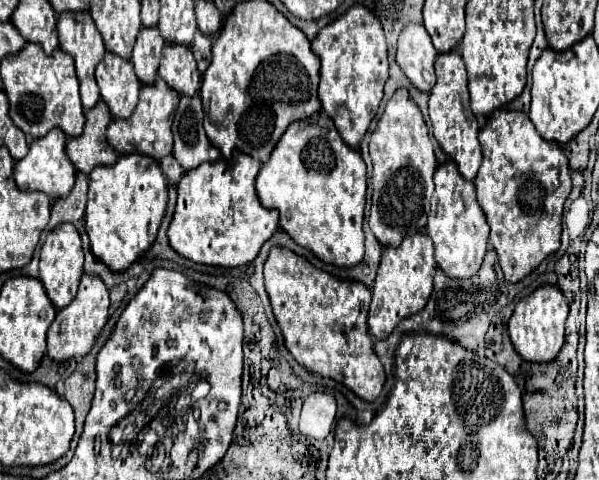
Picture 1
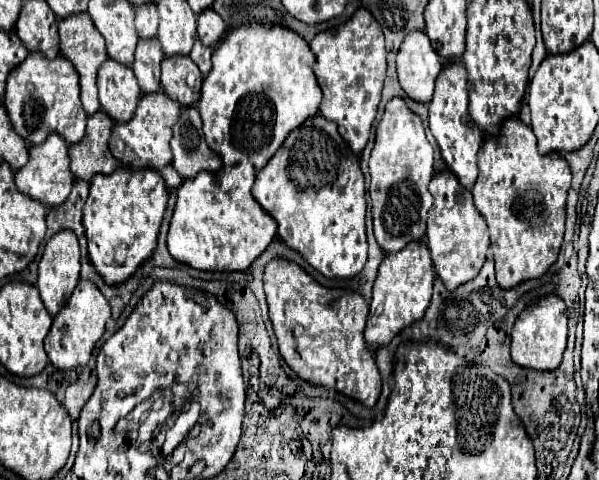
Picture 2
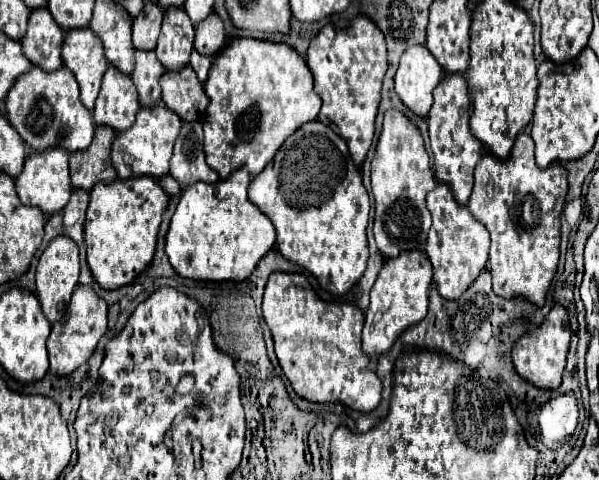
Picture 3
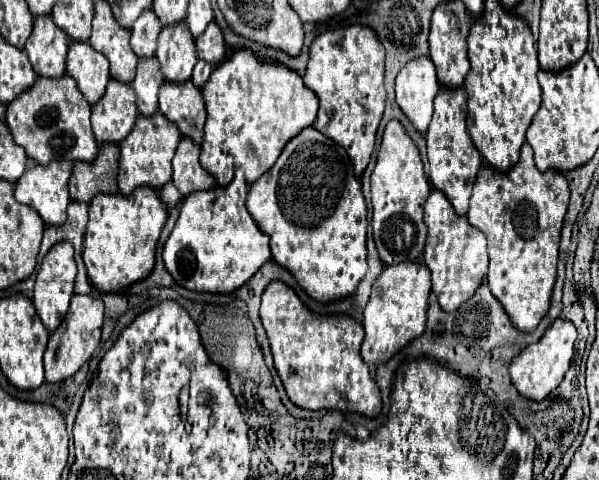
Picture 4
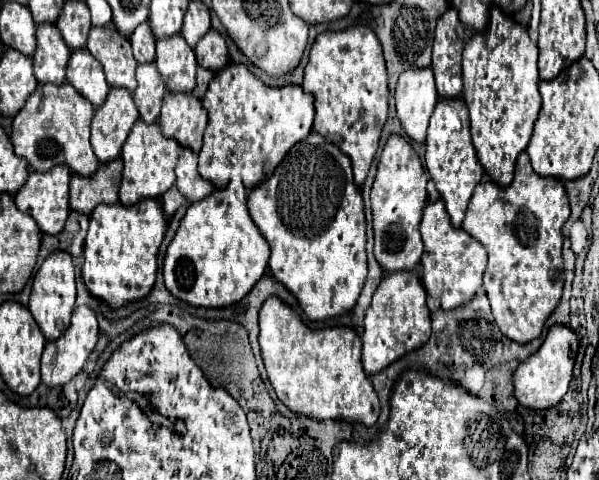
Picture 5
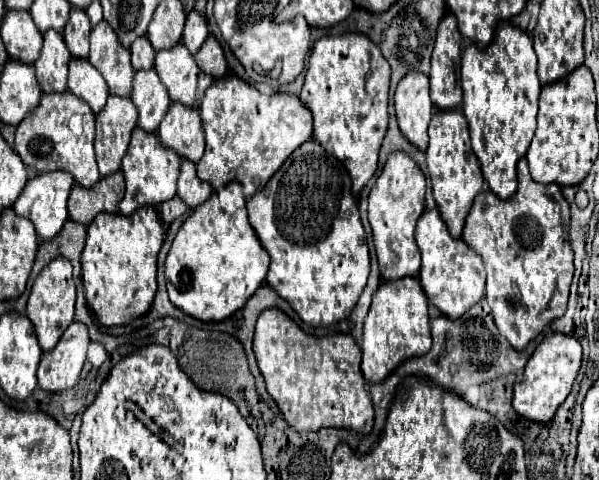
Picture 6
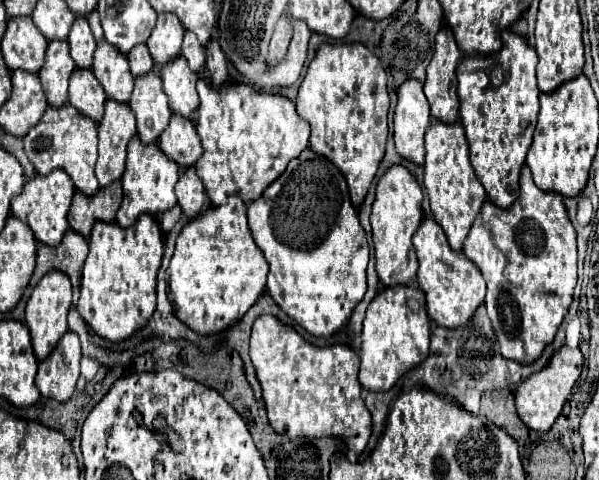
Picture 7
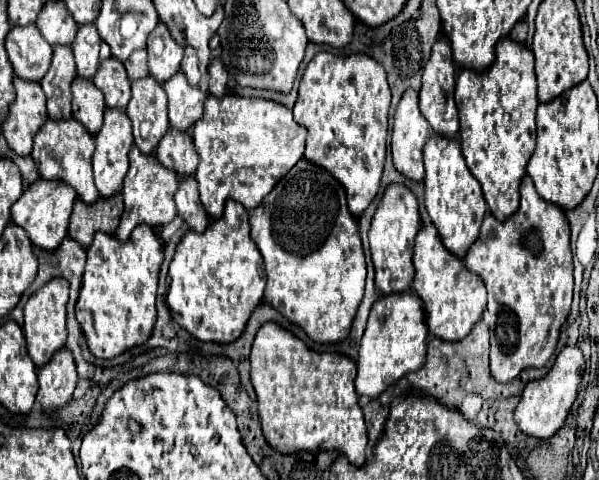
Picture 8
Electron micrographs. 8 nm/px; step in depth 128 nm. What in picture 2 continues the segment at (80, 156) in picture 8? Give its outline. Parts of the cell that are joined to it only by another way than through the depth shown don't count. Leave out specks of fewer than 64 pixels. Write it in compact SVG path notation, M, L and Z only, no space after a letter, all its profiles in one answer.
M30 52L26 60L8 74L4 106L12 128L32 144L42 144L50 132L58 132L68 144L76 144L84 136L86 112L80 102L78 72L66 56L50 60L44 54Z

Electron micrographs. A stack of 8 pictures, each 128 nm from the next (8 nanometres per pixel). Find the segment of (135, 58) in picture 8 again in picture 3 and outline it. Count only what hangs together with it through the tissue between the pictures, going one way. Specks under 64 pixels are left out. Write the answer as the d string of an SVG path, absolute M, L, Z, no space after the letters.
M150 4L142 8L142 14L134 18L132 24L132 42L134 48L140 50L154 50L158 34L160 34L160 24L162 24L162 10L158 4Z

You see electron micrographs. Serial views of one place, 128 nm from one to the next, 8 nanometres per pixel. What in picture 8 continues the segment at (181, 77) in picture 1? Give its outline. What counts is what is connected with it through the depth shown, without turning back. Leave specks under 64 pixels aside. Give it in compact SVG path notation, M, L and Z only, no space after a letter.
M174 128L162 136L156 148L156 156L160 162L164 162L166 168L176 170L180 176L192 176L200 160L192 138L186 132L178 132Z

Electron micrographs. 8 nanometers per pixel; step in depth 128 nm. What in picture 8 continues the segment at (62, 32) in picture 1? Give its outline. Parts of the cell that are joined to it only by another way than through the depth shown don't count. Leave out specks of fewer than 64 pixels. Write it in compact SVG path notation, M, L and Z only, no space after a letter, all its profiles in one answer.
M74 78L72 82L72 110L74 118L80 120L90 134L98 134L104 118L104 94L86 78Z

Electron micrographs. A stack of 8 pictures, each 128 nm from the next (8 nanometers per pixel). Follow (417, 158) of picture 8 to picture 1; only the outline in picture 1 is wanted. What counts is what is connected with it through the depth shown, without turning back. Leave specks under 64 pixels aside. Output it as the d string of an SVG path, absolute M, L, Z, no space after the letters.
M410 24L402 30L398 38L396 62L402 72L410 78L410 82L422 92L430 92L434 88L434 60L438 52L432 46L432 40L424 28L424 24Z

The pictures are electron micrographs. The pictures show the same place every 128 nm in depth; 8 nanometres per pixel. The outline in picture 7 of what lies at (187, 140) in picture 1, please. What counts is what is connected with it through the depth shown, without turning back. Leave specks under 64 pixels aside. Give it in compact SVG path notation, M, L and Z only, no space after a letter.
M194 166L186 168L186 172L180 176L180 180L176 184L176 196L178 196L180 208L190 218L196 218L206 208L208 196L206 196L202 180L196 176Z

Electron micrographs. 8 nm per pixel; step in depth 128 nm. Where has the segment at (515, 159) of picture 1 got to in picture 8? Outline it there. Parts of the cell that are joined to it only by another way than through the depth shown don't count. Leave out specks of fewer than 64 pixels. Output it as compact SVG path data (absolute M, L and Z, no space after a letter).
M524 176L520 184L518 210L500 222L490 212L484 216L480 234L464 256L468 270L476 272L488 290L488 326L490 326L490 368L498 382L510 382L524 368L542 368L554 354L558 334L568 318L572 306L572 248L570 248L570 224L564 210L538 196L534 182Z

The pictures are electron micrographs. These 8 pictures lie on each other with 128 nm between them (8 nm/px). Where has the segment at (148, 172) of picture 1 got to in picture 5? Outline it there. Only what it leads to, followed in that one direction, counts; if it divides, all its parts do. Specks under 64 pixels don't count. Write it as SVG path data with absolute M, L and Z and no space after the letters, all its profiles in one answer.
M144 198L132 206L120 202L98 204L90 214L90 228L84 240L82 278L86 288L114 308L148 296L156 280L156 254L164 232L166 216L154 198Z

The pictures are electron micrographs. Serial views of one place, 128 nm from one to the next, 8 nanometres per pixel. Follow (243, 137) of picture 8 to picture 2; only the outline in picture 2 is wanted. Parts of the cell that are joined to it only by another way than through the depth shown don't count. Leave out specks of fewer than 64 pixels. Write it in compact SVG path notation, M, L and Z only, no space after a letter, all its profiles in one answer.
M246 20L224 34L218 46L214 46L212 70L202 82L198 110L204 122L206 142L216 154L222 156L226 166L232 166L246 156L256 170L264 168L274 152L282 146L286 136L304 120L318 114L322 92L316 84L314 62L316 56L308 42L300 34L278 22Z

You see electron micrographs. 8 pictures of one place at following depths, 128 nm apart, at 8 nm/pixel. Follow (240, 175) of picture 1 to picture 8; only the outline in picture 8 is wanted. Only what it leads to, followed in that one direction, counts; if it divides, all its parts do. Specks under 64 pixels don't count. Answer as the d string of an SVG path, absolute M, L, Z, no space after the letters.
M228 200L224 214L210 220L204 232L188 230L176 246L168 274L170 288L166 302L172 318L184 330L202 342L226 344L238 338L246 326L246 318L262 302L266 284L264 260L250 238L248 210L240 202Z

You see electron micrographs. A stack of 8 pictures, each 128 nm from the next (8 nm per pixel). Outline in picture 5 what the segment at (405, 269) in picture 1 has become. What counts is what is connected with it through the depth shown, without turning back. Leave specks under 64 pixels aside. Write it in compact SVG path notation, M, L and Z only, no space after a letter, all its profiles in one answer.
M414 270L386 274L380 286L376 288L364 318L364 334L362 334L364 370L370 376L378 374L378 370L384 370L406 352L426 344L430 332L432 332L430 310L426 306L426 290L422 278Z

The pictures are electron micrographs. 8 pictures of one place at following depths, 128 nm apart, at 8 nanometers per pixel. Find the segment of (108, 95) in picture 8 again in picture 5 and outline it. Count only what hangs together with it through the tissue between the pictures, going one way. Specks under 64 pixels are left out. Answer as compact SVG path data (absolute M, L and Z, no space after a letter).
M106 24L100 28L94 26L90 30L86 48L102 64L110 86L128 88L134 92L136 86L134 70L138 62L134 60L130 40L122 36L114 24Z

